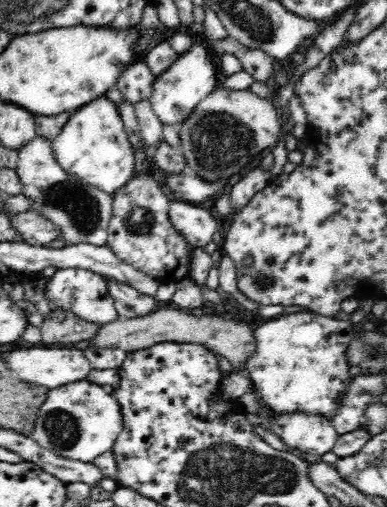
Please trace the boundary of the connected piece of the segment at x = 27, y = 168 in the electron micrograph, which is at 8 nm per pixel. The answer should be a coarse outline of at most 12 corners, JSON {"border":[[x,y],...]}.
{"border":[[32,139],[16,175],[64,246],[104,246],[113,196]]}

